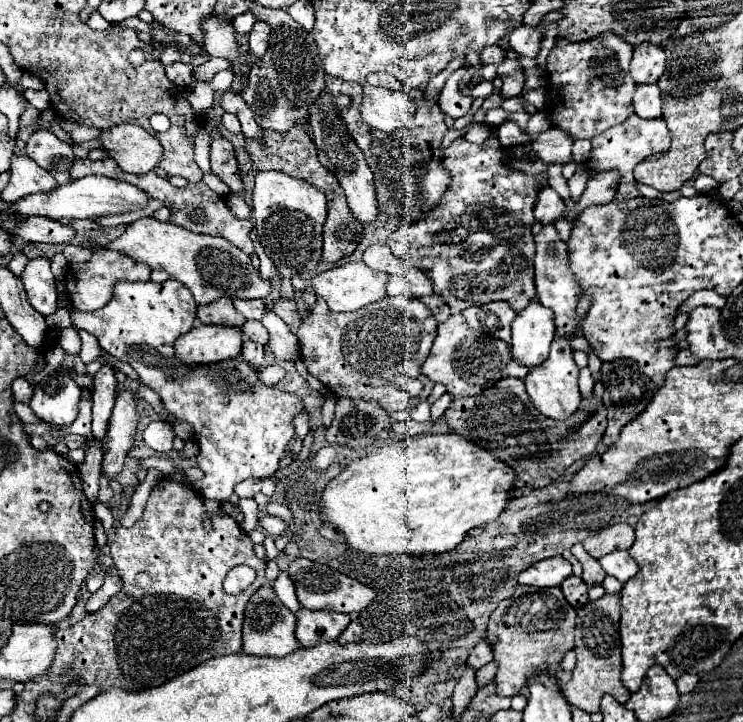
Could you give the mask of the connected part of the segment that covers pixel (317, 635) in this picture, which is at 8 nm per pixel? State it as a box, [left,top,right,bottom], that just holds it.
[294,610,350,646]

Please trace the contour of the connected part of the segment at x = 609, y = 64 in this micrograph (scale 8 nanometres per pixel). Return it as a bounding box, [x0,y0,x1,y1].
[546,32,636,140]

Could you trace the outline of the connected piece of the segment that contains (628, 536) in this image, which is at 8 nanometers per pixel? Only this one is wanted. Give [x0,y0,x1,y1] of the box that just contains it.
[582,524,634,558]

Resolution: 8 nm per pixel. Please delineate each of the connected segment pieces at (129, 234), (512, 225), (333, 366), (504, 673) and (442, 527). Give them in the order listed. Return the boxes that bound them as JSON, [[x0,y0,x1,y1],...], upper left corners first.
[[105,218,272,306],[388,136,546,312],[298,296,436,412],[486,586,576,696],[322,434,514,554]]

